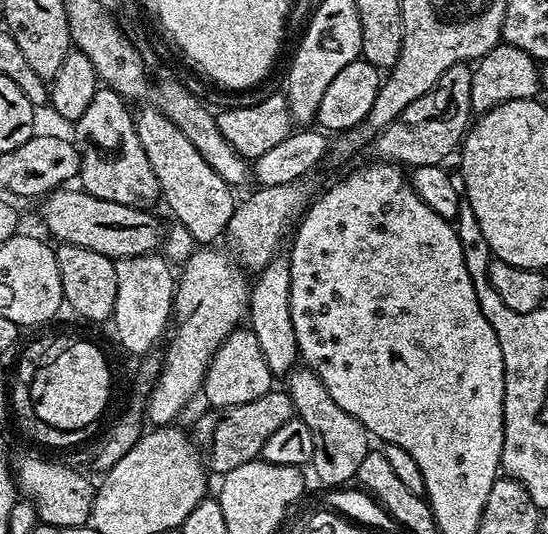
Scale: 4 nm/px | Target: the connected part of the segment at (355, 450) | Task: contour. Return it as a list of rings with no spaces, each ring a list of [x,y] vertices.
[[[295,368],[290,371],[288,378],[289,381],[298,382],[292,389],[294,413],[304,424],[308,424],[308,432],[312,432],[312,467],[315,476],[324,485],[334,486],[330,488],[342,488],[353,483],[364,456],[372,448],[371,435],[366,433],[360,420],[348,416],[348,412],[344,412],[344,408],[340,408],[340,404],[328,396],[328,388],[324,388],[324,384],[318,381],[316,372],[308,368]]]

